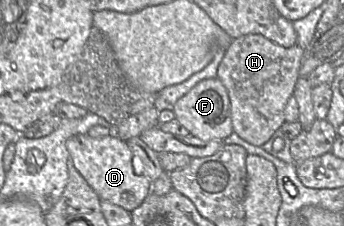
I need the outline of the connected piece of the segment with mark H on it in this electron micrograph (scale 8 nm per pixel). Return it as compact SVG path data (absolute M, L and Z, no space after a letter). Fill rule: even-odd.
M259 34L233 39L217 70L227 89L233 132L254 146L265 144L286 122L284 109L299 78L304 50L298 45L280 46Z

